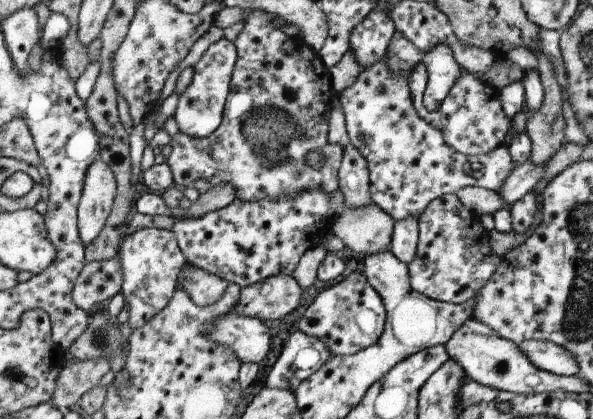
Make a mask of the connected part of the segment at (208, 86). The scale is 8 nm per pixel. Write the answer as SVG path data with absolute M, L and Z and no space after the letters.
M222 38L209 45L198 62L191 66L191 82L178 95L177 106L172 114L178 132L194 137L196 140L202 140L221 124L235 59L236 50L233 43Z

